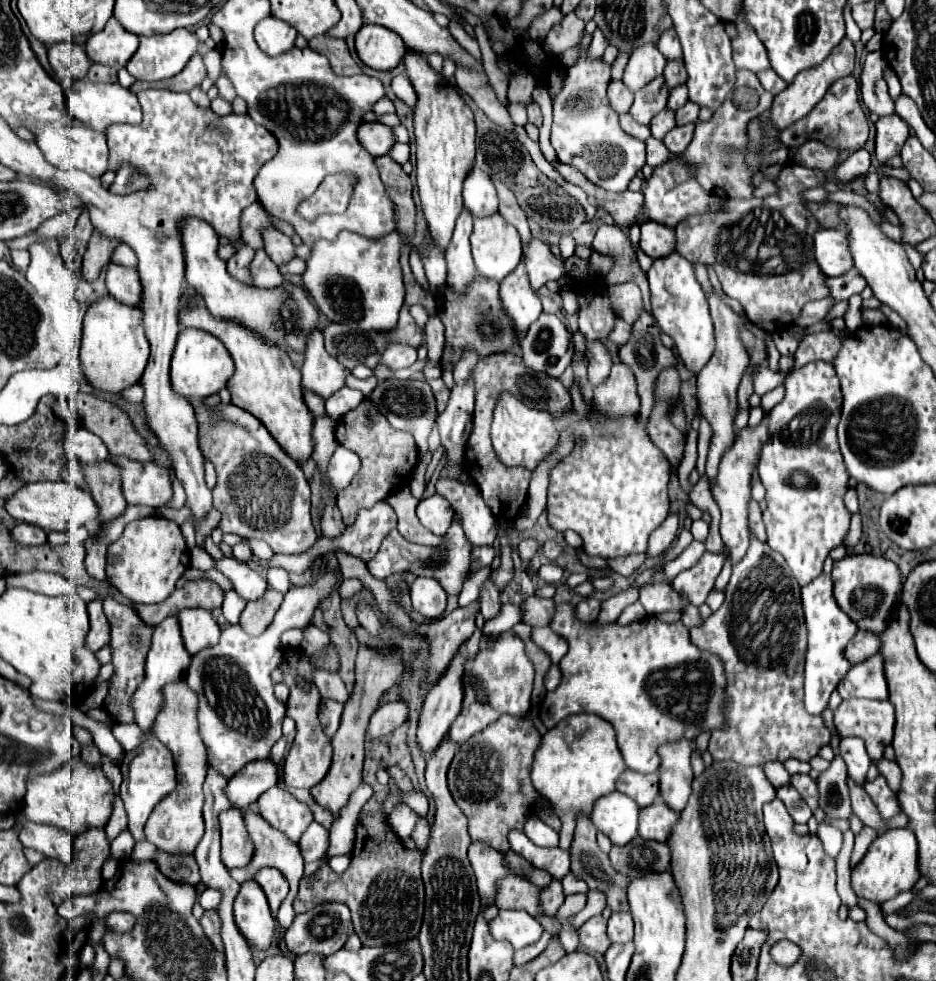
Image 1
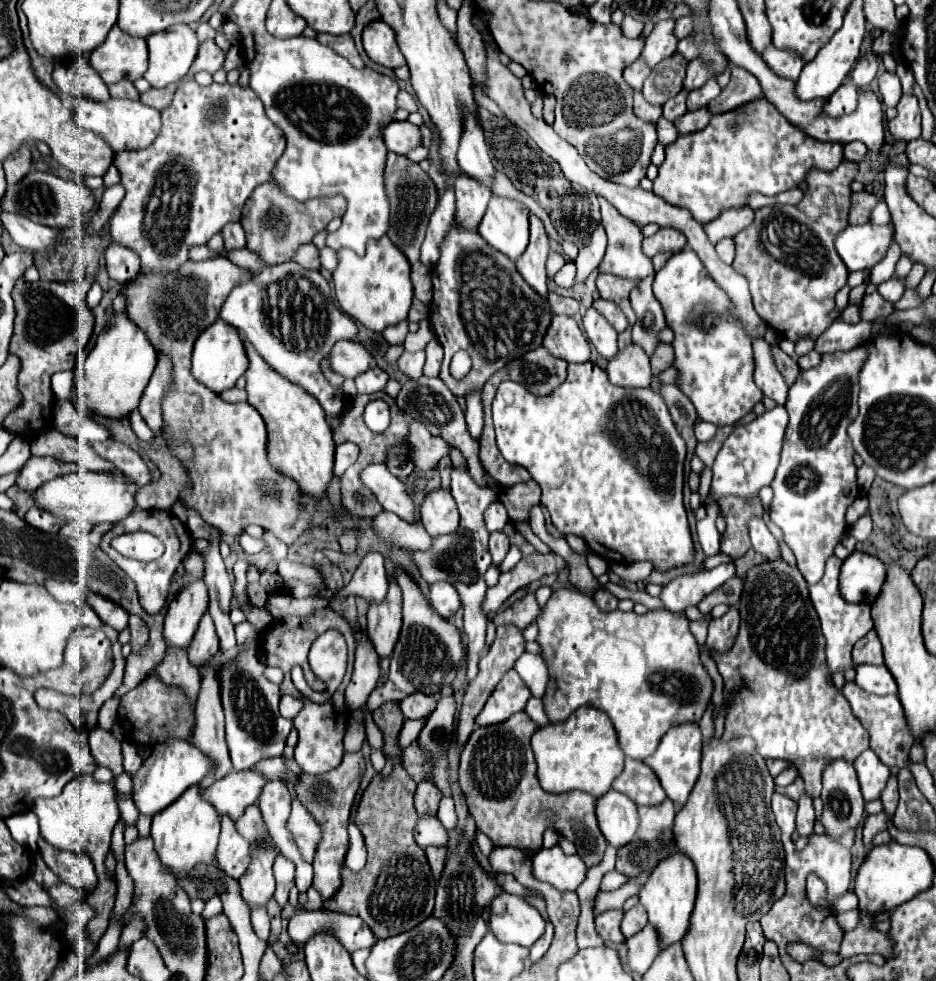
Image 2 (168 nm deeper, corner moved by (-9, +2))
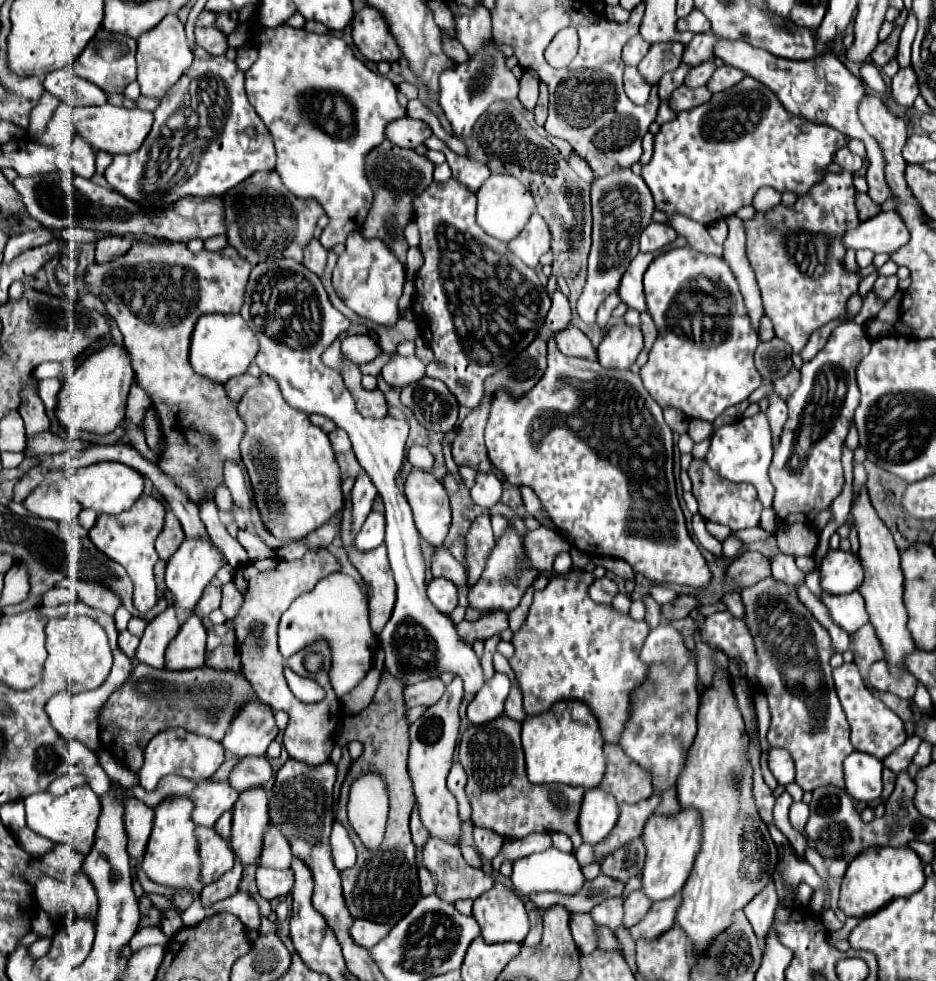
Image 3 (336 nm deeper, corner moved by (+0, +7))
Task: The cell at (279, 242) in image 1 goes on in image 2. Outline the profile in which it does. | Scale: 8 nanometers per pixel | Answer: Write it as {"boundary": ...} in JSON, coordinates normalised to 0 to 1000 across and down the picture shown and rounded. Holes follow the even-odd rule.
{"boundary":[[[325,249],[321,251],[314,261],[312,261],[312,267],[325,271],[325,273],[335,273],[340,275],[342,273],[342,265],[340,265],[340,253],[335,249]]]}

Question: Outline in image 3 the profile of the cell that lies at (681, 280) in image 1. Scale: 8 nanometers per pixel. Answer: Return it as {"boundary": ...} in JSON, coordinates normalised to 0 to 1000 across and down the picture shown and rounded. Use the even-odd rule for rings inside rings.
{"boundary":[[[738,252],[717,254],[696,266],[689,276],[687,291],[691,315],[702,331],[704,341],[683,382],[693,403],[708,417],[719,415],[738,427],[764,429],[777,415],[792,411],[813,392],[813,382],[804,372],[804,360],[811,352],[811,341],[798,321],[787,284],[772,262],[753,260],[740,256]]]}

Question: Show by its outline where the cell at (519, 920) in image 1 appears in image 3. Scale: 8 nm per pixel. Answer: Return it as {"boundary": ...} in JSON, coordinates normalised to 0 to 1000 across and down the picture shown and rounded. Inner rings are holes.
{"boundary":[[[529,900],[527,906],[522,906],[518,912],[514,912],[505,918],[505,935],[514,945],[514,955],[518,957],[518,961],[540,961],[540,959],[559,961],[559,957],[565,949],[561,920],[552,914],[550,908],[542,906],[535,900]]]}

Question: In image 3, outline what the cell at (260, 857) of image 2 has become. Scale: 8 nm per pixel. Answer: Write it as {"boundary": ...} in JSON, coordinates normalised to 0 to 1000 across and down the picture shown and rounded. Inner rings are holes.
{"boundary":[[[268,802],[257,806],[249,821],[247,861],[260,882],[272,882],[275,872],[279,870],[279,849],[287,841],[285,817],[283,802]]]}

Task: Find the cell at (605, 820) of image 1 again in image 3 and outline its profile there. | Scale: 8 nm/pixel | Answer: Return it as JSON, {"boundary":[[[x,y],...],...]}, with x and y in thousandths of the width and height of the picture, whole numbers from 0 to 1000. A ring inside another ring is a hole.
{"boundary":[[[638,802],[625,806],[621,827],[616,833],[616,843],[623,853],[623,859],[629,861],[642,859],[657,843],[659,831],[661,831],[661,821],[655,814],[655,810]]]}

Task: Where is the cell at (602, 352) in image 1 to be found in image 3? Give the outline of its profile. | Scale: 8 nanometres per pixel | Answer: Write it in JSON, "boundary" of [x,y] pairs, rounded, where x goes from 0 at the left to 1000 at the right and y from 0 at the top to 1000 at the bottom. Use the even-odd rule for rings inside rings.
{"boundary":[[[661,172],[646,180],[636,180],[631,187],[631,209],[634,209],[634,250],[629,260],[629,278],[627,278],[627,291],[616,307],[616,319],[627,331],[636,329],[636,319],[646,303],[651,303],[655,297],[661,295],[661,286],[672,272],[674,264],[683,258],[683,242],[685,235],[696,227],[696,219],[700,215],[700,205],[696,201],[693,191],[689,189],[685,178],[678,178],[674,172]]]}

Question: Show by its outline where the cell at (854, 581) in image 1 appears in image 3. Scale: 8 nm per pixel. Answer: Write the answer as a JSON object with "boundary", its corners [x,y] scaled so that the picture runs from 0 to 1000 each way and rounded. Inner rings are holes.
{"boundary":[[[886,560],[875,578],[877,598],[890,607],[903,607],[918,600],[922,590],[922,578],[916,566]]]}

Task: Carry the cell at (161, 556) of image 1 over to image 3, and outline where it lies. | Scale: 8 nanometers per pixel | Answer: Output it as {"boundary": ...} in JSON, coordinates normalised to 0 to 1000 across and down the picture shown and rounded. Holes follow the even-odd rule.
{"boundary":[[[151,505],[146,509],[146,513],[134,521],[134,523],[125,523],[125,525],[106,525],[104,533],[97,537],[95,547],[99,551],[99,556],[112,564],[119,572],[125,572],[127,576],[134,578],[134,582],[138,584],[144,602],[142,602],[142,615],[144,619],[155,625],[159,623],[166,613],[168,613],[168,600],[166,600],[166,590],[163,590],[163,578],[170,572],[168,562],[166,562],[166,549],[174,539],[174,531],[176,531],[176,517],[168,507],[161,505]]]}

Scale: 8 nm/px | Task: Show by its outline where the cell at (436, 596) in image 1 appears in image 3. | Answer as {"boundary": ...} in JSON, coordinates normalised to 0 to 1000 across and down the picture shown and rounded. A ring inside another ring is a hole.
{"boundary":[[[465,588],[458,592],[456,609],[473,627],[480,627],[488,619],[488,598],[475,588]]]}

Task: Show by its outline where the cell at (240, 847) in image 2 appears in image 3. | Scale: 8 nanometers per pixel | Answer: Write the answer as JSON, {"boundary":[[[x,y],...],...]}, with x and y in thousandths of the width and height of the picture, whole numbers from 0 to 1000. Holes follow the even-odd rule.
{"boundary":[[[208,843],[208,853],[215,876],[213,896],[217,902],[223,902],[249,884],[249,867],[245,865],[245,859],[236,855],[228,845]]]}

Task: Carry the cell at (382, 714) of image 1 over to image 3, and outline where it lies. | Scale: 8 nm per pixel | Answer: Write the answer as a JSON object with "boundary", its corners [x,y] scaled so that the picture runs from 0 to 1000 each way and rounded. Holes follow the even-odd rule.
{"boundary":[[[469,690],[454,692],[454,694],[437,698],[433,702],[433,717],[435,717],[435,721],[446,721],[446,719],[458,721],[471,713],[473,704],[475,704],[475,696]]]}

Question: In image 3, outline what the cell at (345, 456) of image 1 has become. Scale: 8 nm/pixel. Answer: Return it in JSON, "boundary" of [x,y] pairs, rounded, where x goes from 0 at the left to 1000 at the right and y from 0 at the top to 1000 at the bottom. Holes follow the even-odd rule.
{"boundary":[[[358,437],[351,441],[351,448],[354,448],[354,454],[358,458],[358,462],[371,462],[375,458],[375,452],[373,452],[373,445],[366,437]]]}

